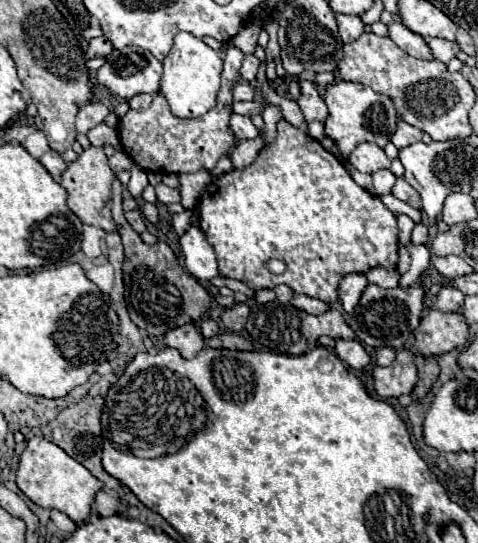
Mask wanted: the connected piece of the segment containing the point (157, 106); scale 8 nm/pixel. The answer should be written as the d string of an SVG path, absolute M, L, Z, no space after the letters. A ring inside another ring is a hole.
M161 93L153 97L149 109L129 109L119 119L119 137L123 151L143 169L153 173L197 173L201 169L211 171L221 157L229 157L235 149L235 135L229 127L233 97L219 97L217 105L201 117L179 119L169 111L169 103Z

